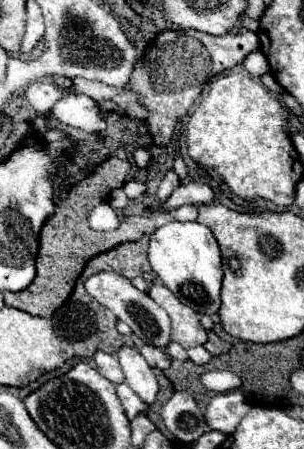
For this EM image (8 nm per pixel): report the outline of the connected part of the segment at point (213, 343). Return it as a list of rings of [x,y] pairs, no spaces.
[[[208,331],[208,341],[204,345],[204,349],[210,353],[210,355],[222,355],[222,353],[228,353],[230,351],[230,343],[222,341],[214,331]]]

